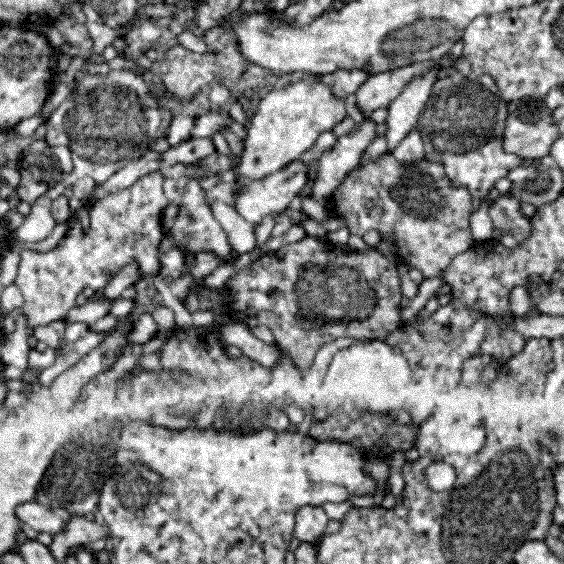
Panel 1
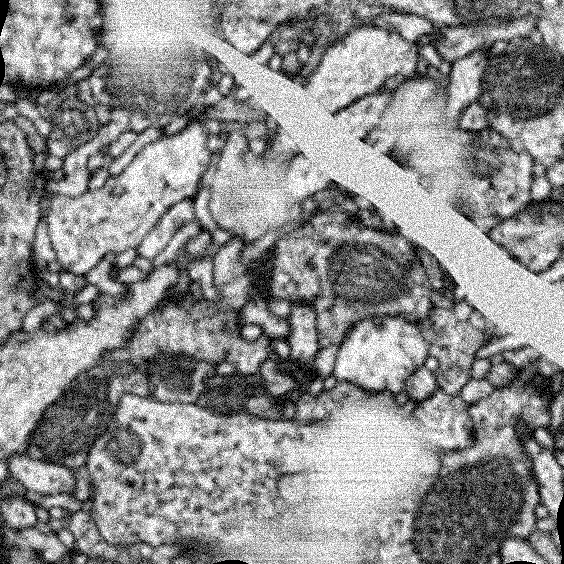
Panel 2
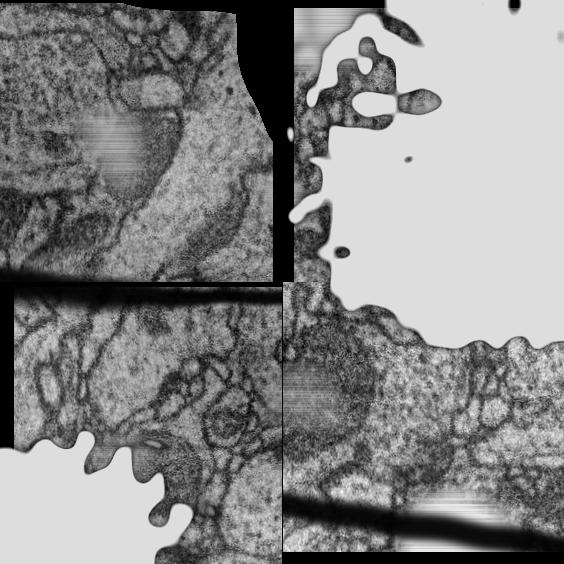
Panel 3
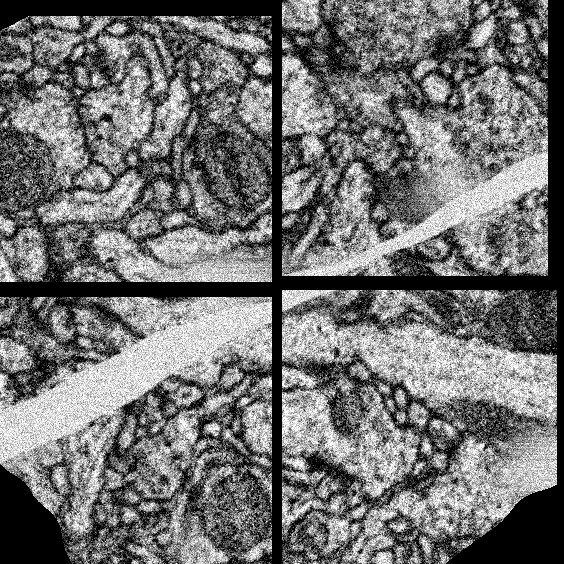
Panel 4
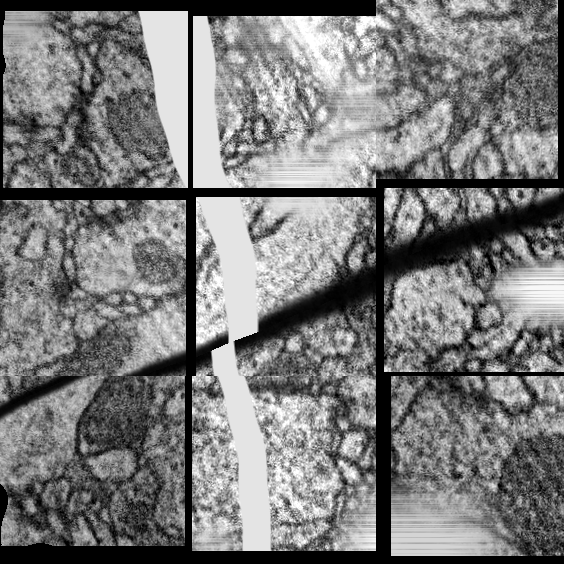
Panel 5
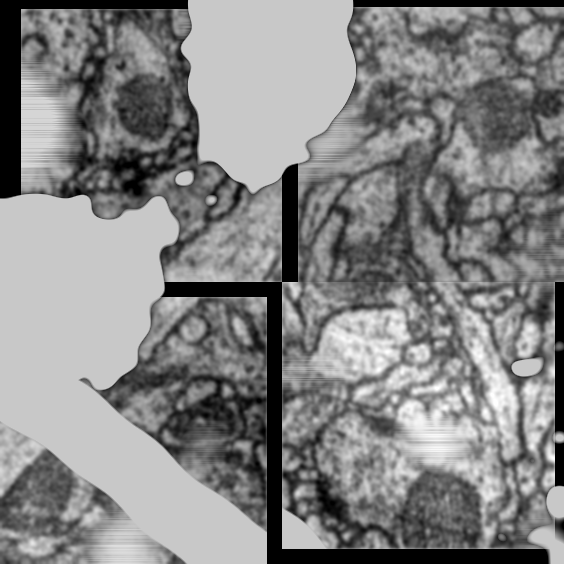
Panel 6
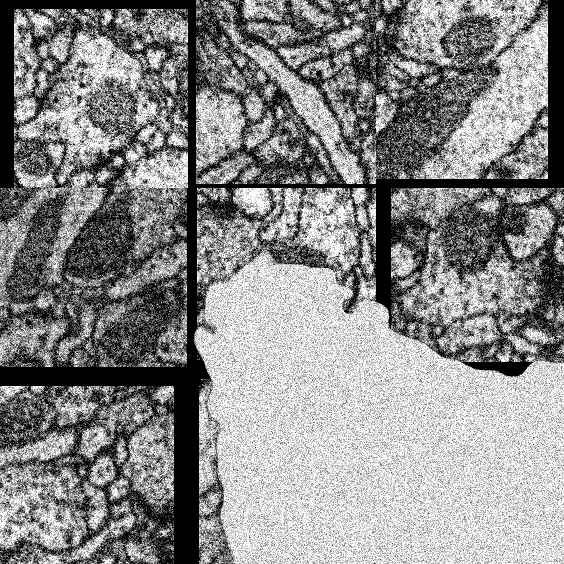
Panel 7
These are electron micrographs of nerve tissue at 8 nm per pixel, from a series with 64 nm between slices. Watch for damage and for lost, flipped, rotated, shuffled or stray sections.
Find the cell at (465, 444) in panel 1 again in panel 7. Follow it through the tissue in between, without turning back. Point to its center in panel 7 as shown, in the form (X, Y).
(253, 196)

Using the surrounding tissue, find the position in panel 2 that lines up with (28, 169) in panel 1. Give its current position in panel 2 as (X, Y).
(65, 125)

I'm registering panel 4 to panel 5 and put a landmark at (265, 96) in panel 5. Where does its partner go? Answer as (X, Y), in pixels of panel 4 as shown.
(178, 463)

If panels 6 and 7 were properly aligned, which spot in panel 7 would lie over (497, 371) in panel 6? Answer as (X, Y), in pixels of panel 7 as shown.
(339, 136)

